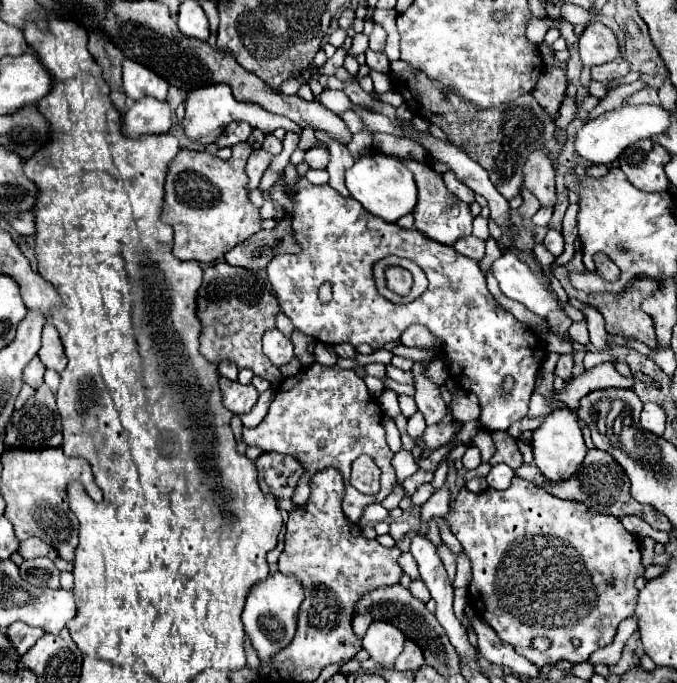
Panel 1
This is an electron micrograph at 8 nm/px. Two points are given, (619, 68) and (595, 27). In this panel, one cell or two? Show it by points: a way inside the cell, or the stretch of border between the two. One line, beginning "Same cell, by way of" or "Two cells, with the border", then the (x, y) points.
Two cells, with the border (591, 79), (591, 70), (595, 66), (603, 65), (604, 63), (609, 63), (610, 61), (615, 61), (622, 55)

